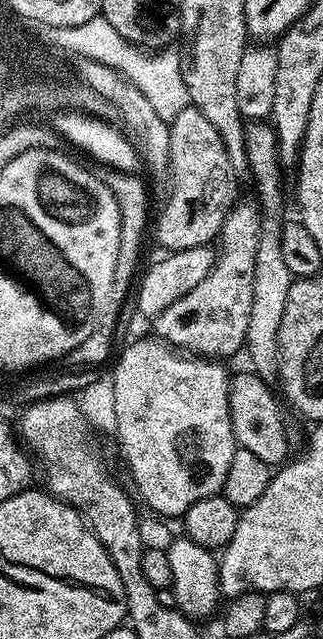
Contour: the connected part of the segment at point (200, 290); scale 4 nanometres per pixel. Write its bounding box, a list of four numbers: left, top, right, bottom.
[153,250,256,360]

